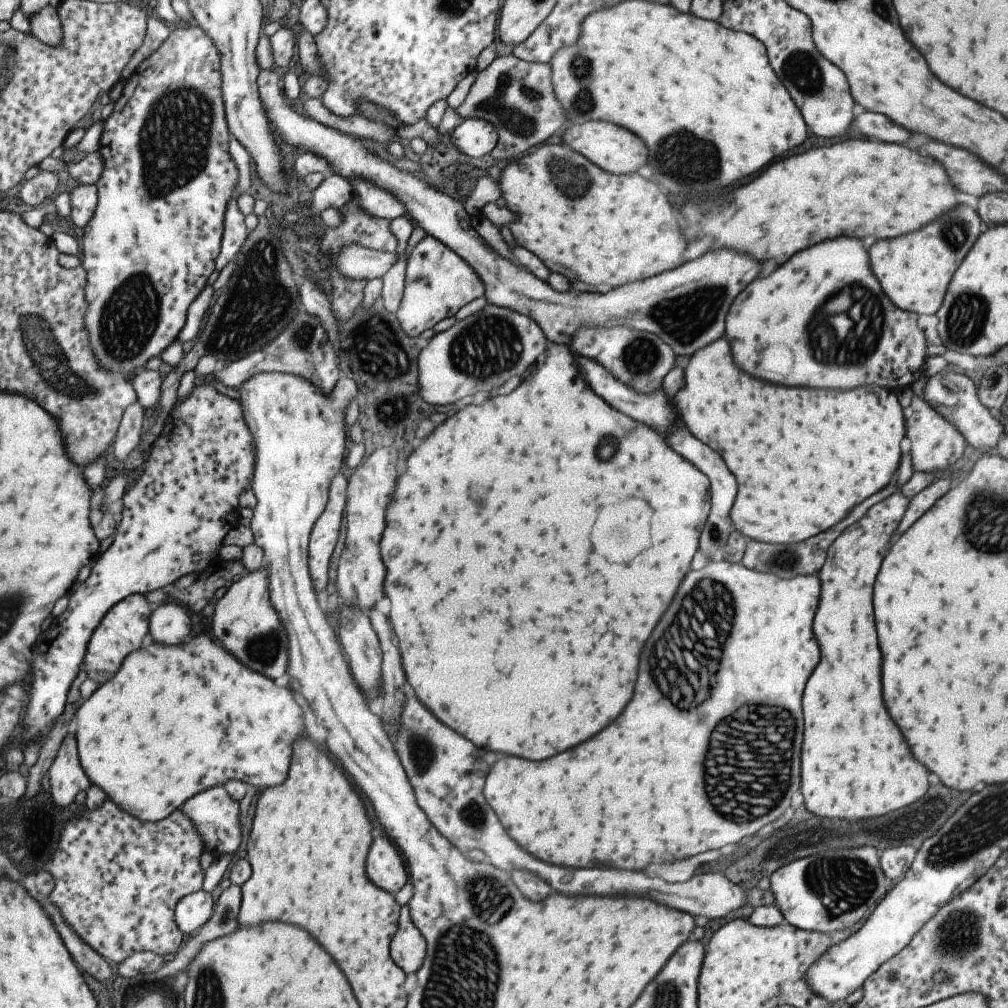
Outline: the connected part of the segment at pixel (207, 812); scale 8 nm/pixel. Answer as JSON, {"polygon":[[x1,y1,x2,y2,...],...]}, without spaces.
{"polygon":[[215,785,213,788,204,789,198,794,191,796,181,807,182,814,191,822,197,835,200,837,200,844,203,851,217,857,219,855,233,855,241,842,241,822,239,820,238,802,231,799,223,786]]}

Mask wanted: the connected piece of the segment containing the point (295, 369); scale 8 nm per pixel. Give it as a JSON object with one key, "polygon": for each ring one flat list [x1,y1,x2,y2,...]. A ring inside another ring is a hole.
{"polygon":[[303,308,288,322,288,326,273,341,269,341,263,349,249,354,247,357,217,367,212,373,215,381,227,388,240,392,240,385,248,380,248,377,256,373,278,373,305,378,313,384,322,395,323,399,329,399,332,394,335,382,340,378,337,358,335,357,331,344,327,341,326,335,320,328,318,321,308,316]]}

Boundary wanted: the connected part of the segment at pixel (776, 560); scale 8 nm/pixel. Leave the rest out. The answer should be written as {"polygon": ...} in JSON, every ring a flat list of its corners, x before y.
{"polygon":[[895,478,892,479,892,482,882,490,879,490,876,494,869,496,869,499,863,500,861,505,856,505,852,512,841,522,831,526,829,530,813,536,813,538,807,538,802,542,792,543,792,544,776,544,776,543,761,543,760,541,755,541,752,539,746,540,746,548,743,554,743,557,740,559,740,564,743,564,745,568,755,570,758,572,769,572,779,577,785,577,790,579,801,574,815,574,819,572,821,564,825,561,827,550,831,547,831,544,835,541,835,538,844,532,851,524,854,524,861,516,865,515,865,512,875,503,889,498,891,494,896,493,895,489]]}

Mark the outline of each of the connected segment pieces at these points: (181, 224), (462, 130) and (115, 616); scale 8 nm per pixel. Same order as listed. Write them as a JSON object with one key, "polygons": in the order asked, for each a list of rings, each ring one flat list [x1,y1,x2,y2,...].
{"polygons":[[[171,27,169,35,159,48,149,54,123,81,122,92,119,99,114,102,113,112,104,120,103,133,97,150,103,160,104,168,101,176,94,183,97,188,96,208,89,223,82,229,83,236,81,236,81,263,79,266,85,274,84,300,86,301,86,312,82,320,96,366,103,371,116,373,121,379,129,380,129,374,135,374,144,368,147,360,159,357,159,354,177,339,184,326,189,306,206,286,208,276,214,271,214,263,220,250,225,206,238,174,235,164,228,154,228,141,231,135,224,120,218,61,217,47,211,43,201,29,198,27]],[[474,117,463,118,450,136,454,147,471,158,489,155,498,140,498,133,493,124]],[[133,594,123,598,111,606,93,630,86,645,86,652,82,659,82,669,87,679,104,684,113,677,123,658,143,646,143,640,148,634,149,606,143,595]]]}

